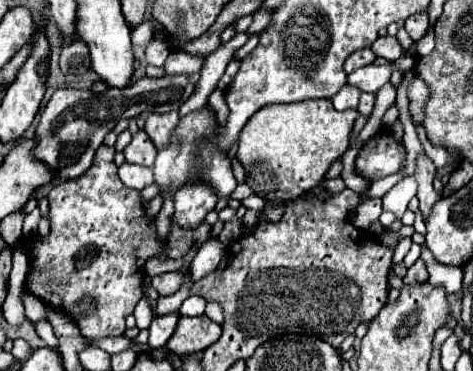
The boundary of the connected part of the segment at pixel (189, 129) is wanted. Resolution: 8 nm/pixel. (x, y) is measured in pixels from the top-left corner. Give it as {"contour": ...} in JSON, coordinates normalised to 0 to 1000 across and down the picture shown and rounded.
{"contour":[[[438,291],[412,296],[412,302],[404,302],[378,323],[374,345],[366,350],[362,388],[353,399],[345,399],[328,426],[323,464],[328,464],[328,491],[340,501],[340,518],[357,512],[370,523],[391,496],[391,485],[425,474],[438,485],[438,496],[446,507],[455,507],[463,534],[484,534],[484,523],[501,501],[501,485],[497,485],[493,458],[488,458],[484,420],[467,415],[467,404],[455,399],[450,388],[412,388],[416,377],[438,372],[438,361],[450,361],[450,313]]]}

